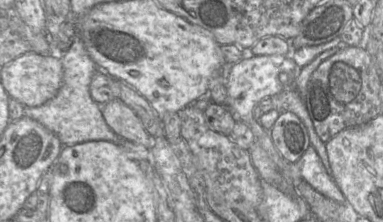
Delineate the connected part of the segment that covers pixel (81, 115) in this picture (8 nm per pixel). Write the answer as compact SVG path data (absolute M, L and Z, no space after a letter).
M77 34L71 47L60 55L63 65L63 81L55 97L41 106L24 107L23 114L36 120L53 132L63 146L72 146L88 141L110 141L119 145L123 139L112 133L105 122L101 105L96 103L89 91L89 85L95 72L99 70L87 52L83 40Z

